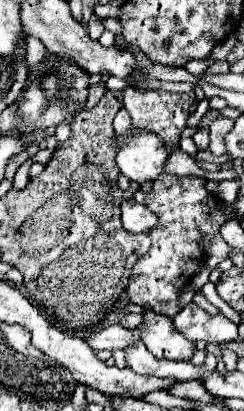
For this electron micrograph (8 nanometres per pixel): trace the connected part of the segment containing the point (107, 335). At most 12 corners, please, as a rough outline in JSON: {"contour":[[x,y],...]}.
{"contour":[[119,323],[85,339],[100,350],[125,350],[139,341],[137,329]]}

